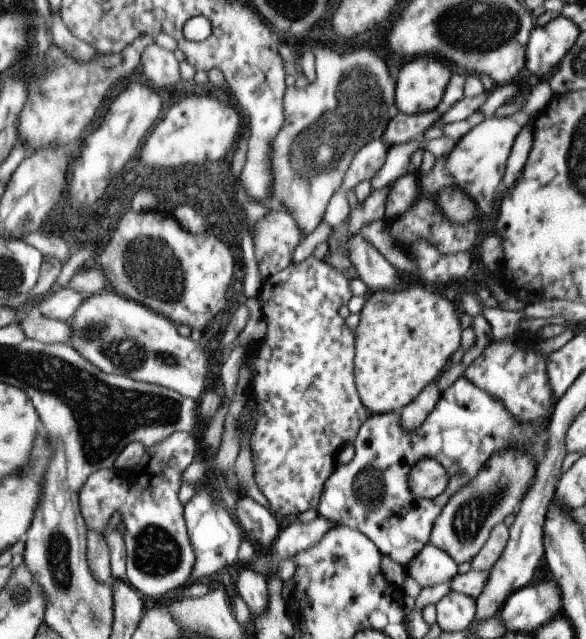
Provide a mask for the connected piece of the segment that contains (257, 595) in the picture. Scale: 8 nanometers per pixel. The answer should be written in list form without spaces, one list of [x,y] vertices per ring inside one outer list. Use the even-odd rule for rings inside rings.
[[[248,566],[237,576],[235,588],[254,618],[265,610],[268,597],[266,578],[259,571],[250,569]]]

